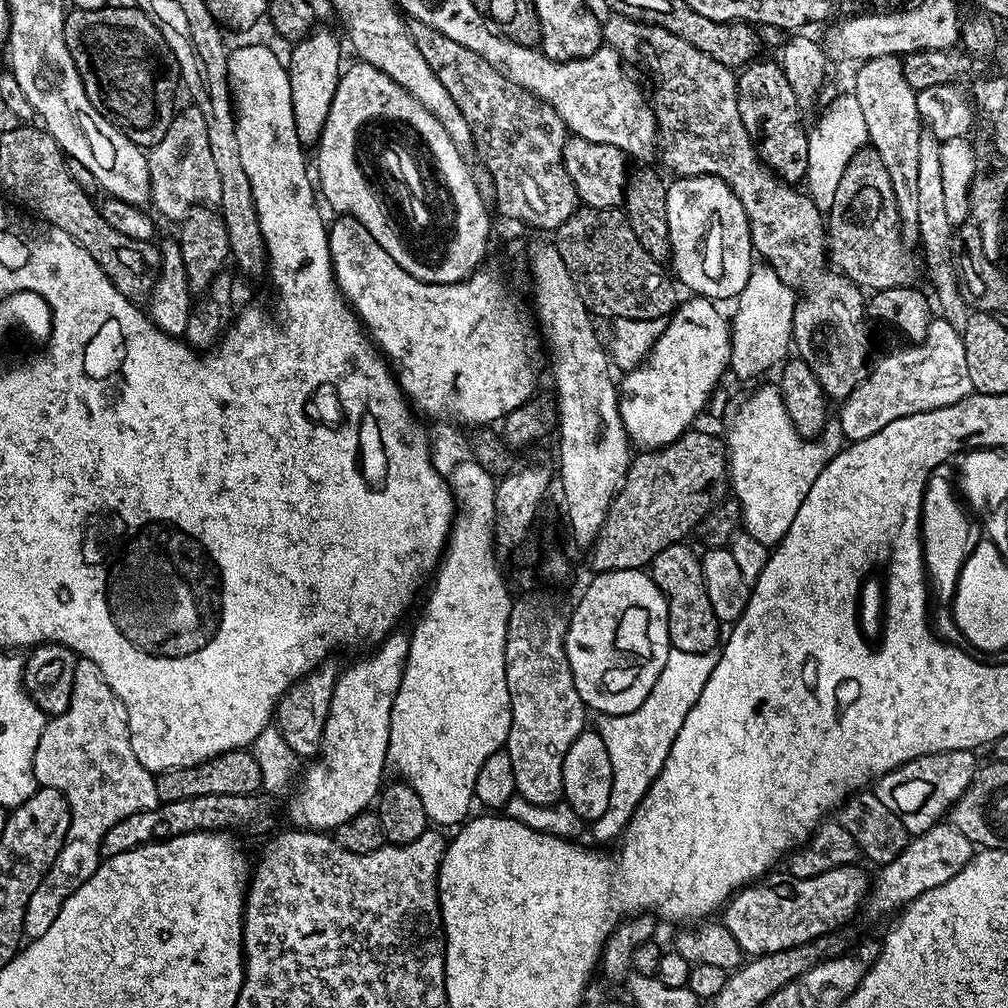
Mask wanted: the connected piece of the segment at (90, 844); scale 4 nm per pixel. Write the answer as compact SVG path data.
M80 658L74 666L74 694L70 706L62 714L51 717L42 730L42 738L38 738L38 750L34 750L34 766L36 783L41 788L58 790L66 798L68 809L72 815L68 839L64 841L58 858L52 868L42 878L38 890L30 894L30 902L26 902L26 918L24 919L24 934L28 940L37 940L50 930L54 918L58 918L58 910L66 906L66 898L78 890L96 873L102 855L100 844L103 836L115 823L122 822L128 815L139 811L149 811L161 803L156 789L156 776L147 772L142 762L134 754L130 746L130 730L126 706L110 690L106 678L102 678L102 670L94 666L94 662Z

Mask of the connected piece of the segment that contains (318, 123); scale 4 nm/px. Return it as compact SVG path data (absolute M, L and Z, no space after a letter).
M313 31L295 41L292 57L287 57L286 67L290 78L290 94L294 106L294 122L301 144L312 146L320 139L326 118L330 114L330 102L340 81L340 44L332 32Z

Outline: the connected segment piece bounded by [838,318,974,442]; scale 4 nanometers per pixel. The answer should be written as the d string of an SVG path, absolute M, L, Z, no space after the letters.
M943 318L933 319L924 339L913 343L912 348L904 348L901 352L892 352L880 361L871 365L868 376L839 405L838 423L848 442L865 440L870 434L878 434L882 426L890 426L890 422L898 422L898 418L906 418L910 414L922 414L930 410L938 410L942 406L950 406L962 398L973 395L970 382L970 370L966 366L966 346L961 332L950 326Z

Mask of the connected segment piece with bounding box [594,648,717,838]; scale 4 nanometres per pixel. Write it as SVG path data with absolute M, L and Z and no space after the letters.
M672 648L666 666L662 666L662 674L658 674L658 682L654 682L654 690L650 690L638 710L621 716L599 717L598 731L602 742L606 742L612 767L612 805L594 822L594 828L602 835L616 838L623 833L632 811L642 802L654 778L658 778L670 754L670 746L674 746L674 738L678 738L678 730L682 730L682 722L686 722L686 714L690 714L694 702L698 702L698 694L702 694L702 686L706 686L710 674L714 674L716 657L715 651L686 654Z

